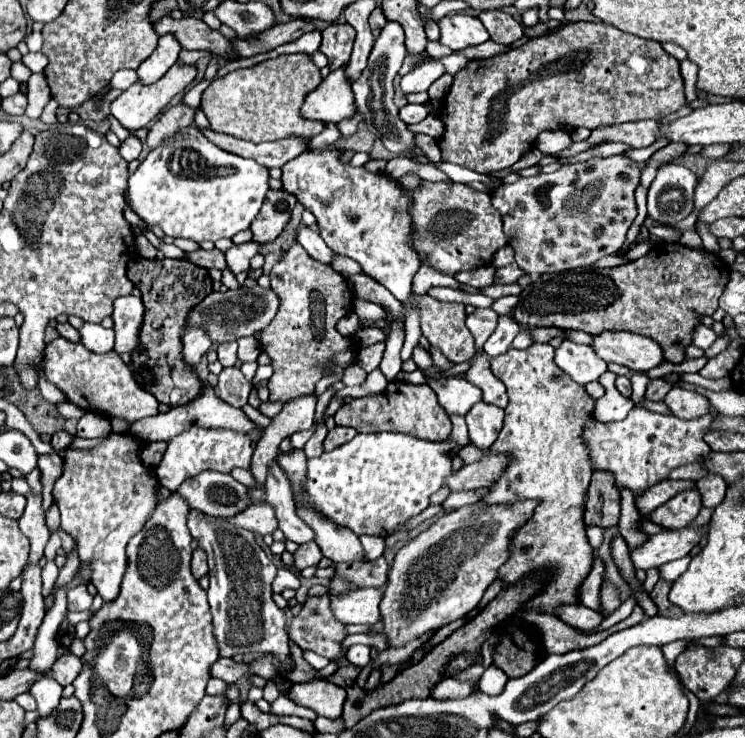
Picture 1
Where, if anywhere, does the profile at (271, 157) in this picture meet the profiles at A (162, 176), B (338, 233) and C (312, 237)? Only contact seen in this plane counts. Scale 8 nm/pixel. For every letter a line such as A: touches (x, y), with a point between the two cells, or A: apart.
A: touches (232, 152)
B: touches (293, 158)
C: apart

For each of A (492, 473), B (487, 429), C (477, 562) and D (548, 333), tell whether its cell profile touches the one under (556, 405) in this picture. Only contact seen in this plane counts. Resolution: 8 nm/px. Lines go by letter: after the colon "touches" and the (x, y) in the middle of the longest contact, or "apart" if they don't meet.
A: touches (504, 469)
B: touches (499, 431)
C: touches (518, 527)
D: touches (541, 342)

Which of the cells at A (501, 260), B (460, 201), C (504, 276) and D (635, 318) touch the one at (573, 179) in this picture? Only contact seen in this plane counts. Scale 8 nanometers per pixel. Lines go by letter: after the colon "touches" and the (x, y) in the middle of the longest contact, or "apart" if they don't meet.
A: touches (513, 250)
B: touches (500, 216)
C: touches (518, 266)
D: touches (563, 271)

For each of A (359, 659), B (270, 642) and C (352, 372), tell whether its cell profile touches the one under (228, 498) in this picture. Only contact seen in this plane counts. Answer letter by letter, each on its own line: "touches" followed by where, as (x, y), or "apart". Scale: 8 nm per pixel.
A: apart
B: touches (209, 515)
C: apart

